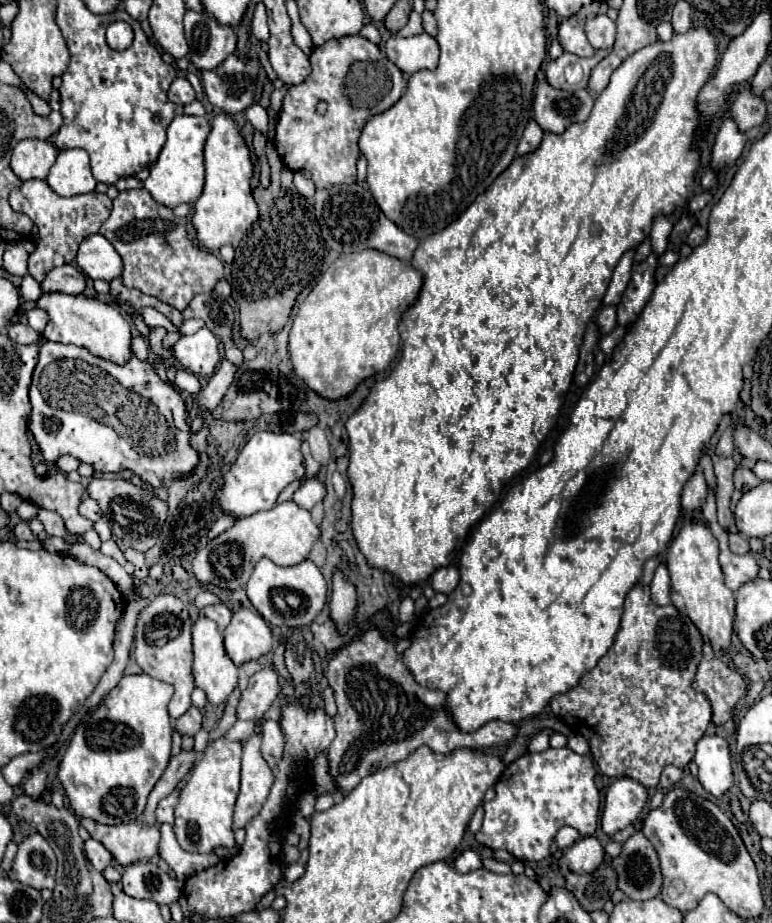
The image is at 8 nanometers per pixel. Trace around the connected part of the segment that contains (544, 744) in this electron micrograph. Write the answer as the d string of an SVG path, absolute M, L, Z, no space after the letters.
M539 733L531 739L529 743L529 753L541 753L541 751L547 751L549 747L549 735L547 733Z

